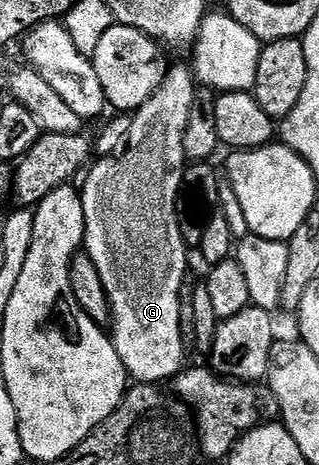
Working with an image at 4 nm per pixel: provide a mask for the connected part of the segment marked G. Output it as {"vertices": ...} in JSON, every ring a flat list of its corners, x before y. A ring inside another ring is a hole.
{"vertices":[[174,65,169,73,165,75,165,79,160,88,158,88,154,94,149,97,148,100,132,115,133,123,131,124,131,132,127,136,125,145,121,147,118,153,112,156,98,157,96,161,92,163,91,169,88,173,84,175,84,178,86,177,85,187,82,185,79,190,81,199,83,200,83,212,85,213,84,249,91,256,91,260,95,260,95,268,99,268,99,276,103,280,103,286,109,296,111,327,113,326,113,330,111,329,113,346,119,352,119,360,123,360,125,371,128,372,130,379,136,380,141,384,168,383,170,380,176,378,186,365,185,354,187,354,187,347,183,344,183,336,179,332,179,300,181,299,181,291,186,285,185,265,189,262,190,251,187,249,183,236,179,232,177,204,179,201,179,195,182,193,180,190,183,190,185,171,187,169,187,159,183,152,183,132,187,128,187,120,189,119,189,113,193,107,194,93,195,75,192,69,190,69,188,65]]}

